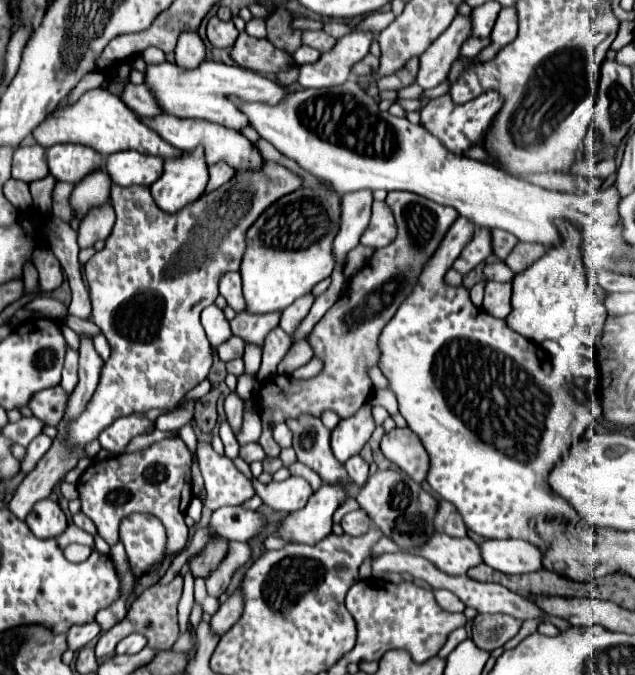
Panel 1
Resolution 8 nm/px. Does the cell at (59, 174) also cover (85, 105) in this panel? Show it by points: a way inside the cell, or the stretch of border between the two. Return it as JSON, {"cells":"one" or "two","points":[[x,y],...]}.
{"cells":"two","points":[[45,149],[51,148],[56,144],[76,143],[82,144],[82,146],[89,146],[90,148],[97,150],[101,154],[101,157],[105,157]]}

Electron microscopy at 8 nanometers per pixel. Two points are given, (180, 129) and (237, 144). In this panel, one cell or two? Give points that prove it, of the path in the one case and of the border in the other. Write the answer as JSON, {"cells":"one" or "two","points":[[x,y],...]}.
{"cells":"one","points":[[196,130],[207,127]]}

